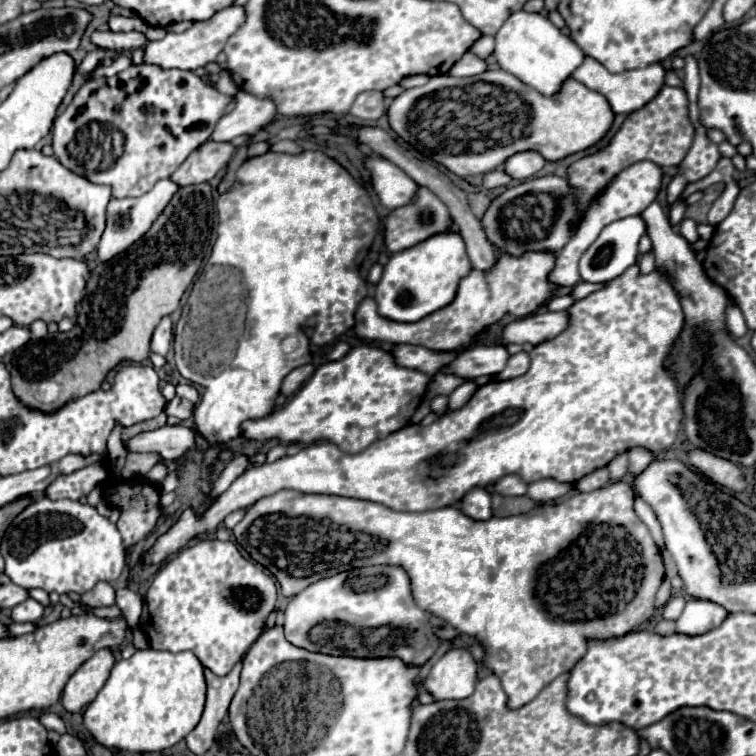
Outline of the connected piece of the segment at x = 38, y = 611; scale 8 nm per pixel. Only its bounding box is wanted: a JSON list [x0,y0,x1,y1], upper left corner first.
[10,598,44,622]

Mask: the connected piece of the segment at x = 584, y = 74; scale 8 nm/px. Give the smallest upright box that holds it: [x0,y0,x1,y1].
[572,56,666,114]

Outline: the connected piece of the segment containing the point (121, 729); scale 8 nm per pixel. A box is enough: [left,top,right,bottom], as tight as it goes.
[84,650,206,752]

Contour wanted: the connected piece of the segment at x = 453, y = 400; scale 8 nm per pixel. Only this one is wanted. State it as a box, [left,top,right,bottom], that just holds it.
[448,381,478,410]

